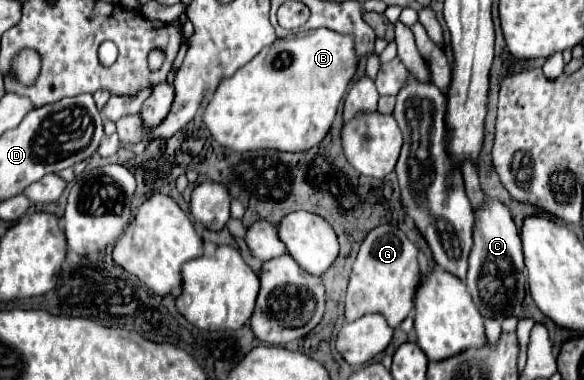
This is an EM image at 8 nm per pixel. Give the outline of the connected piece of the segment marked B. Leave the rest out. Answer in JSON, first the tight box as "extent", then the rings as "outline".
{"extent":[202,28,356,152],"outline":[[[326,28],[290,34],[262,48],[234,76],[222,78],[202,122],[220,146],[234,152],[310,150],[332,126],[356,62],[352,36],[340,36]]]}

